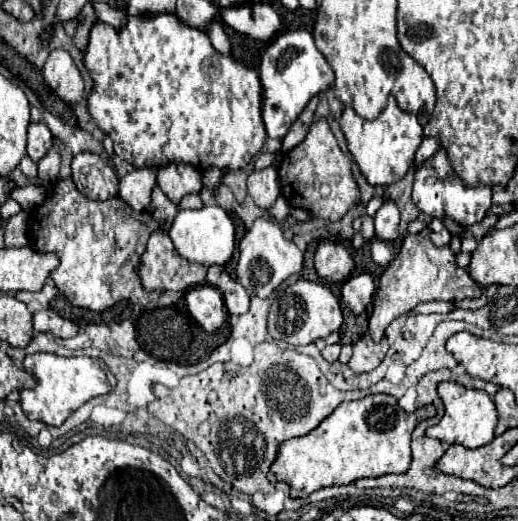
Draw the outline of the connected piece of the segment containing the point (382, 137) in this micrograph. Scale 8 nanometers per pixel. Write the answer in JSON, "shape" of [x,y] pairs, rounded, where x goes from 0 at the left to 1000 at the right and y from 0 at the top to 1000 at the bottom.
{"shape":[[[761,184],[749,188],[745,207],[722,230],[707,230],[707,226],[691,223],[687,211],[676,203],[664,207],[656,246],[668,261],[676,296],[683,299],[687,315],[695,319],[695,330],[718,357],[749,357],[749,353],[761,353],[772,342],[780,342],[788,322],[799,315],[799,296],[819,265],[815,242],[803,230],[803,223],[772,211]]]}

